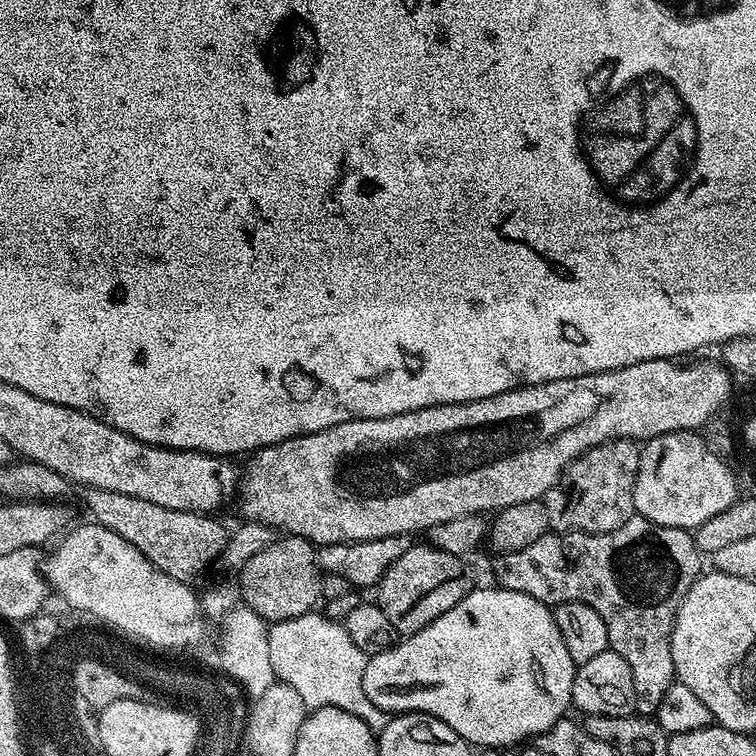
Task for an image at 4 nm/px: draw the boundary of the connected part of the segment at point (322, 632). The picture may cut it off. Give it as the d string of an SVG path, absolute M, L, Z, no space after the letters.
M311 612L297 619L275 621L268 634L275 677L301 695L305 709L312 711L328 705L336 708L336 696L340 696L340 656L352 656L355 648L344 626L323 613Z

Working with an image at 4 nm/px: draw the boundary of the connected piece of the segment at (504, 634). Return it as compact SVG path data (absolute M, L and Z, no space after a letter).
M499 586L492 588L473 587L472 591L458 602L446 614L434 618L430 626L418 630L412 636L401 639L399 643L385 652L379 652L376 656L368 657L368 665L365 666L365 676L362 678L362 686L366 692L366 697L387 714L403 714L406 712L425 712L450 726L450 730L457 732L463 740L467 740L469 745L477 749L498 748L507 750L511 744L523 745L532 739L533 736L540 736L546 730L550 730L560 720L565 719L567 708L572 704L572 687L578 665L570 658L566 651L566 642L562 642L562 634L558 634L558 626L553 609L547 604L538 602L530 598L530 594L522 594L514 590L506 590Z

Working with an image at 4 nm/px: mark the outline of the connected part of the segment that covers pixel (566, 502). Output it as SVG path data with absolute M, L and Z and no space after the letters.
M611 440L573 460L560 483L542 498L549 525L557 532L609 532L637 515L634 482L638 478L640 449L635 440Z

